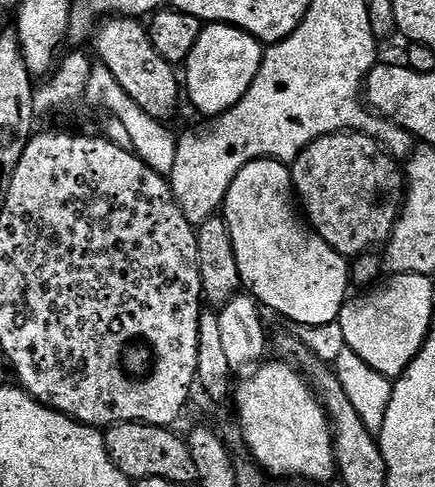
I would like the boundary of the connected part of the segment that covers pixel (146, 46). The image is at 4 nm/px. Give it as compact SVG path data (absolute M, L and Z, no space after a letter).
M126 16L104 21L93 38L94 57L109 68L109 72L128 96L137 102L138 107L143 108L152 118L168 120L167 118L174 116L175 109L179 106L181 78L178 73L175 75L176 67L166 62L157 48L153 48L148 27L138 26L139 24Z

